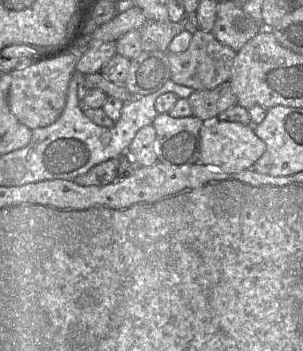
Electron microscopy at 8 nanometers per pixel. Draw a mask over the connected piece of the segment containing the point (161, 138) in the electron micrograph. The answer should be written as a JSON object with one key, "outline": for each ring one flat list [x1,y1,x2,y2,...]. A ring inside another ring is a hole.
{"outline":[[158,113,152,123,156,131,157,162,168,166,199,162,203,124,194,115,174,118,169,113]]}

